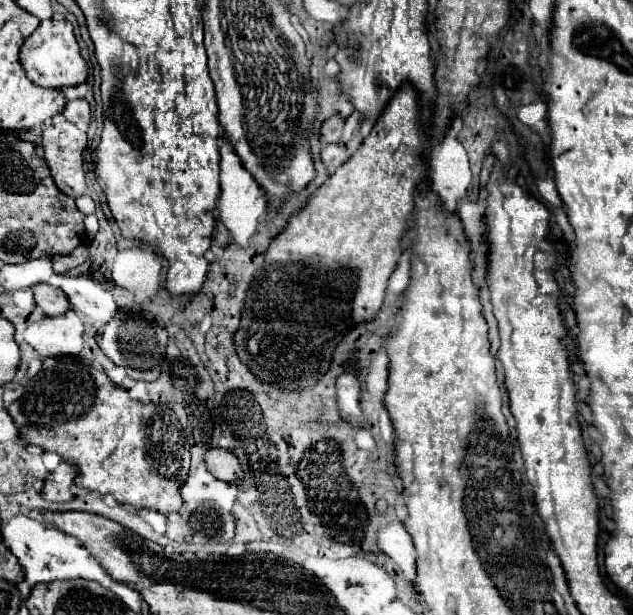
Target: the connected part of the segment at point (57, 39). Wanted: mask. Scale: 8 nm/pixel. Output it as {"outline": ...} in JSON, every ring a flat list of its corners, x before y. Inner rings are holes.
{"outline":[[42,20,40,26,26,38,20,48,20,64,30,78,44,88,64,88,64,86,78,86,86,80,88,64,84,62,78,42,72,32,70,22,56,22,56,20]]}

